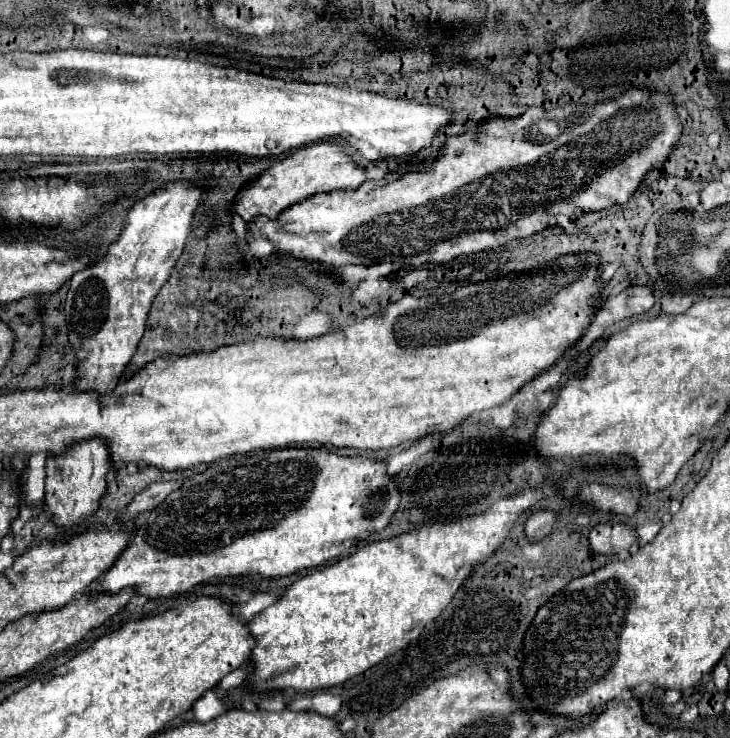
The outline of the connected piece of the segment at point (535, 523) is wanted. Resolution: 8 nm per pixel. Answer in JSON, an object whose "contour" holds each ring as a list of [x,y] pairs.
{"contour":[[[538,509],[532,511],[532,515],[524,521],[524,533],[528,541],[540,541],[542,537],[550,535],[554,525],[556,525],[556,513],[550,509]]]}

